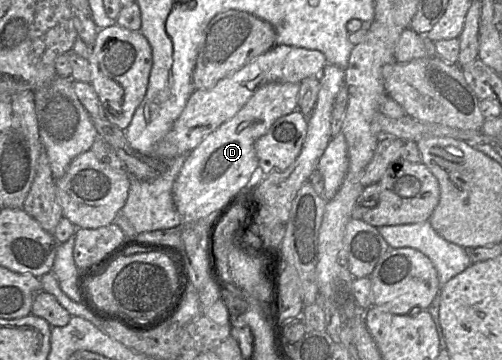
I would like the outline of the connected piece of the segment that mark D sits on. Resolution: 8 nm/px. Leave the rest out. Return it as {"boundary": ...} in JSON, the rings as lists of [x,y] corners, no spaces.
{"boundary":[[[288,82],[262,85],[233,118],[205,137],[187,155],[172,187],[175,207],[184,221],[206,219],[253,184],[258,167],[254,144],[278,118],[297,109],[299,87],[300,83]]]}

